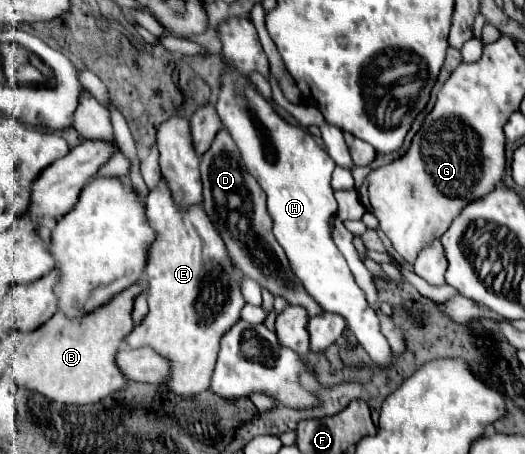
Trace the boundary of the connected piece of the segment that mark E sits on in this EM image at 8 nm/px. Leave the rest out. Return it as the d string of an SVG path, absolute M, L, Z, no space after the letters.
M164 181L154 191L150 191L146 199L146 219L148 225L156 231L156 239L146 247L146 267L144 267L144 273L148 277L150 311L142 319L142 323L132 329L128 339L124 339L124 345L130 349L150 347L160 357L168 359L170 375L166 381L162 381L162 387L166 387L176 397L192 399L208 387L208 381L212 381L212 367L216 365L222 333L226 333L240 319L244 297L240 293L238 281L242 279L242 273L238 273L232 267L224 249L224 241L210 223L208 215L200 207L190 207L188 211L180 211L178 207L174 207L172 195Z

